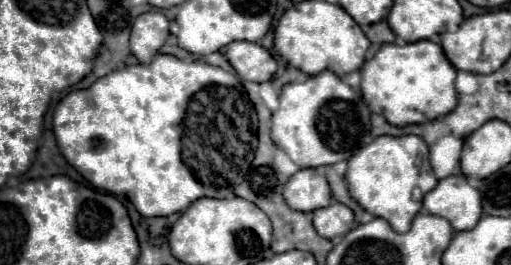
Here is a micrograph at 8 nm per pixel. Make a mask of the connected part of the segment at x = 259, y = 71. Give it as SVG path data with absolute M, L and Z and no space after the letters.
M231 42L225 46L225 56L243 80L267 82L277 70L273 56L255 42Z

